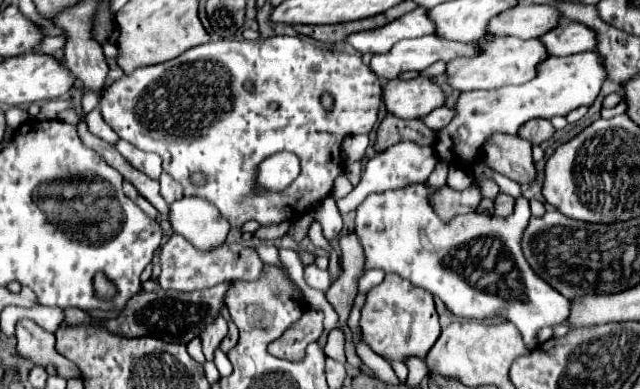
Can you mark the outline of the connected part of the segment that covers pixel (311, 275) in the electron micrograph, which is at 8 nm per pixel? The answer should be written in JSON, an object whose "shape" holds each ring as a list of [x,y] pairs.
{"shape":[[[314,264],[308,266],[308,268],[304,268],[304,278],[306,278],[308,286],[312,286],[316,290],[322,290],[322,292],[326,292],[330,288],[330,284],[332,284],[332,280],[328,276],[328,270],[320,270]]]}

